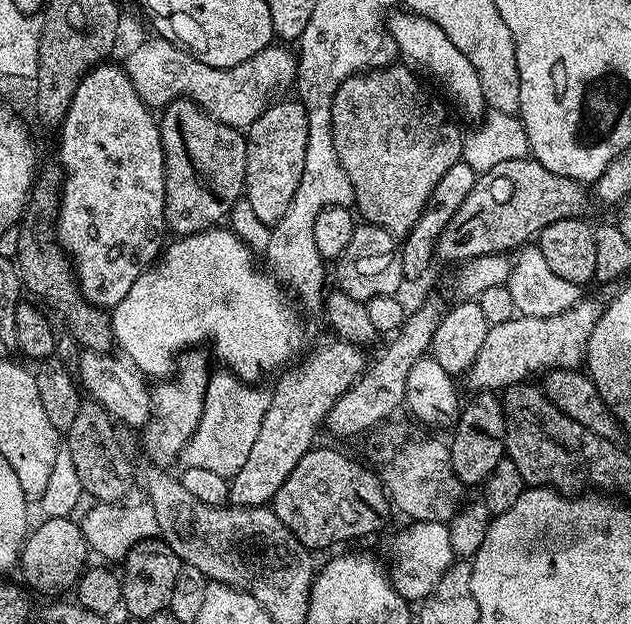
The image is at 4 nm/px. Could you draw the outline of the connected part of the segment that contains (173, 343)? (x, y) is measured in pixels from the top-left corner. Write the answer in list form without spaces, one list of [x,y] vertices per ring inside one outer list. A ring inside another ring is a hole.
[[[211,228],[201,230],[199,234],[175,237],[175,242],[171,246],[169,243],[157,261],[147,266],[136,284],[128,288],[128,296],[109,311],[117,349],[122,349],[119,351],[143,375],[154,377],[154,380],[165,379],[169,375],[166,373],[169,370],[171,373],[175,365],[176,355],[197,347],[205,338],[214,338],[213,357],[218,357],[227,371],[233,371],[249,384],[263,381],[262,370],[274,370],[277,366],[286,368],[298,358],[296,356],[306,342],[299,307],[269,269],[261,270],[254,263],[253,252],[232,231],[222,229]]]

